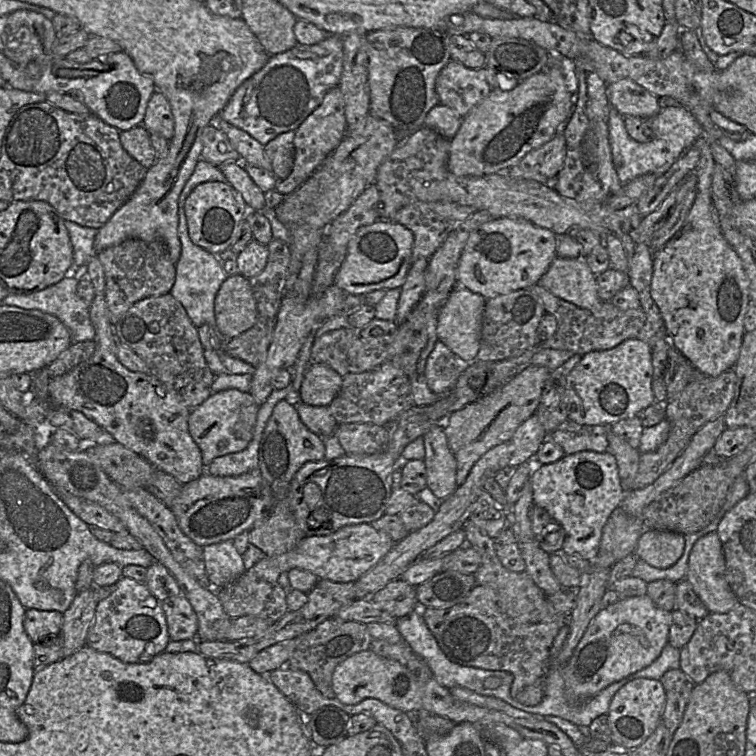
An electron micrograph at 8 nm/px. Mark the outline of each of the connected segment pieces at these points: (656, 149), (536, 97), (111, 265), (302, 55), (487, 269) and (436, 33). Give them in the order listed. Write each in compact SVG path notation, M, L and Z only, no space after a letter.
M610 106L608 118L609 143L613 166L616 170L621 186L645 174L662 175L679 158L682 151L691 146L703 133L702 126L683 106L661 107L659 113L650 120L653 129L653 139L648 142L640 143L630 137L625 128L624 117L619 114L616 109Z
M551 61L550 67L518 83L518 85L514 88L513 83L510 84L512 85L505 88L504 90L492 89L490 94L485 99L483 99L478 105L473 107L470 112L461 119L461 124L458 131L453 136L453 138L450 139L449 155L447 160L447 169L454 175L479 177L494 173L504 173L510 167L516 165L526 153L528 153L532 149L540 147L541 145L552 139L552 137L557 132L562 131L562 127L568 121L574 108L574 97L566 89L564 75L558 63L552 63Z
M130 238L99 251L97 256L104 268L105 300L114 325L134 303L146 297L169 293L175 282L176 266L163 239L148 242Z
M327 36L314 45L296 45L294 48L271 56L262 69L246 79L232 94L218 116L245 131L263 147L282 133L295 131L322 103L326 93L339 86L343 70L343 43L341 37Z
M500 217L475 229L462 251L456 272L456 285L486 299L537 284L556 257L557 235L522 218Z
M397 27L370 32L366 35L368 58L369 114L388 122L396 132L410 135L422 126L427 113L437 104L435 80L450 60L448 34L443 30L414 27Z

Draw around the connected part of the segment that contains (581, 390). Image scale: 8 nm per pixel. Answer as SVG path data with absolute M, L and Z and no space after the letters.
M636 338L626 339L611 349L590 351L582 355L580 361L568 374L564 387L563 402L568 419L579 425L609 427L620 420L635 417L639 411L656 401L652 390L652 376L651 347Z

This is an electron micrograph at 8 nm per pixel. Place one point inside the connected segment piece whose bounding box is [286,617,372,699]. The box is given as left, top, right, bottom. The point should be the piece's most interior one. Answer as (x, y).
(320, 650)

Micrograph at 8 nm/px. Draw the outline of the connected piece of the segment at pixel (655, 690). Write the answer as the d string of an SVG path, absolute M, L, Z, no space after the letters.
M637 678L621 687L613 696L607 713L611 743L628 751L640 746L661 723L665 700L661 680Z

